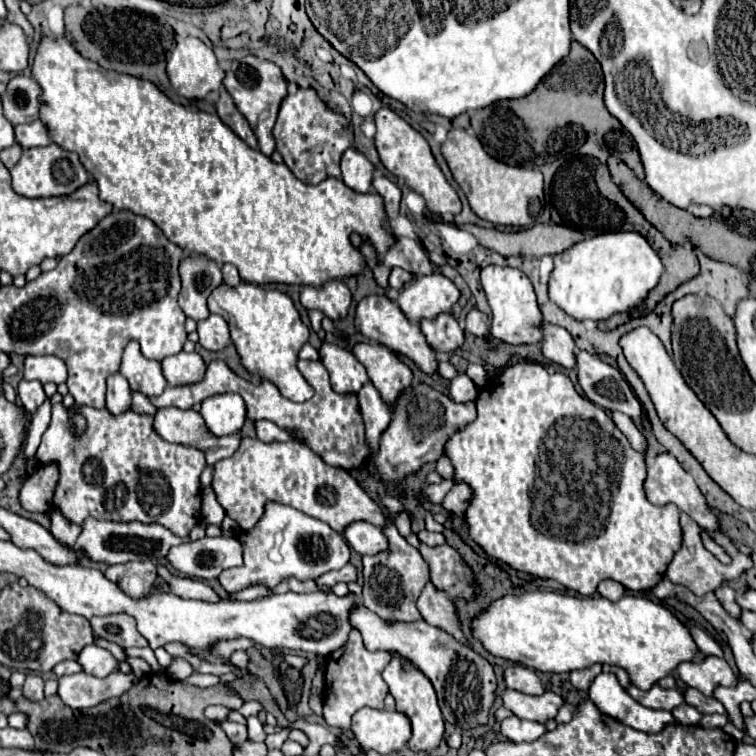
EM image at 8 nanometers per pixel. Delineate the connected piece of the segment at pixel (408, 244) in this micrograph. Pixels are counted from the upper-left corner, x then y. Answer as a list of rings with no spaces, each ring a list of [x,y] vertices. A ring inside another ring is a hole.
[[[397,236],[397,242],[391,246],[391,250],[383,254],[373,266],[373,274],[379,286],[387,286],[389,272],[393,267],[400,267],[419,276],[435,272],[427,250],[417,240],[403,238],[403,236]]]

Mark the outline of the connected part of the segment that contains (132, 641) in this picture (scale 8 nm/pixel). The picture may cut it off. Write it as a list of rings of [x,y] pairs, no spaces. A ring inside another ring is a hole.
[[[125,612],[109,614],[109,616],[95,616],[91,618],[91,628],[99,638],[115,642],[119,646],[147,646],[147,640],[137,632],[135,618],[127,616]]]

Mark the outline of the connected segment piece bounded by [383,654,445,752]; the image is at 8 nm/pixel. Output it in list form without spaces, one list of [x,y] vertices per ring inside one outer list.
[[[393,654],[391,664],[383,670],[383,680],[389,686],[389,694],[395,698],[395,710],[403,712],[411,722],[413,736],[407,744],[409,750],[413,750],[413,752],[421,752],[421,750],[423,752],[433,752],[433,750],[437,750],[439,744],[443,742],[445,726],[443,726],[443,716],[441,716],[437,696],[435,696],[435,690],[433,690],[431,682],[411,662],[407,662],[407,666],[403,666],[403,662],[399,660],[397,654]]]

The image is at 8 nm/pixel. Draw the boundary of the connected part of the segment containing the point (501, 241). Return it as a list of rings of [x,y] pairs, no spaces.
[[[467,224],[465,226],[467,232],[471,232],[481,246],[489,248],[489,250],[495,250],[503,256],[545,256],[545,254],[559,254],[563,250],[567,250],[569,246],[573,246],[575,242],[581,242],[583,240],[583,234],[575,228],[569,228],[569,226],[559,226],[559,224],[535,224],[531,228],[525,228],[525,230],[517,230],[517,232],[501,232],[497,228],[479,228],[475,224]]]

